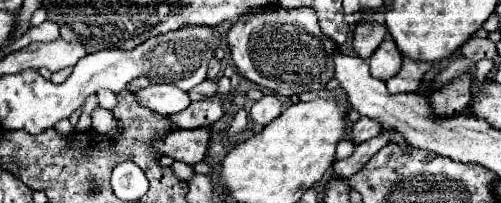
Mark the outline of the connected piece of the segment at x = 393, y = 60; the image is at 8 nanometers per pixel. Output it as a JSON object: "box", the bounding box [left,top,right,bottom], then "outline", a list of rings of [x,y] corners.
{"box":[368,39,402,81],"outline":[[[392,39],[382,41],[382,45],[368,59],[368,65],[370,65],[370,73],[376,75],[376,79],[386,81],[386,79],[394,77],[402,65],[402,55],[400,55],[396,43]]]}

